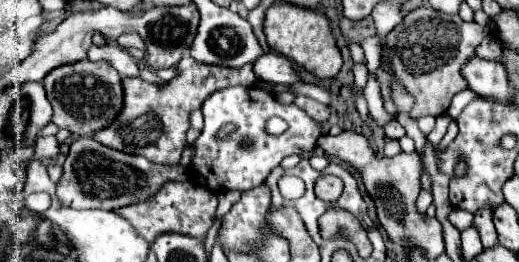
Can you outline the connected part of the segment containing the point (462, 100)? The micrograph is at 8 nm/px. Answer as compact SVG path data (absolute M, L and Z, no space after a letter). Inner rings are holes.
M464 90L464 92L456 94L456 96L452 98L452 104L450 104L450 108L448 108L448 114L450 114L452 118L458 118L458 114L460 114L474 98L478 98L478 94L472 92L472 90Z

